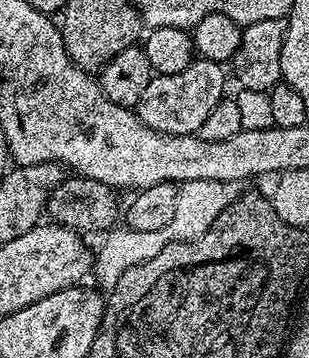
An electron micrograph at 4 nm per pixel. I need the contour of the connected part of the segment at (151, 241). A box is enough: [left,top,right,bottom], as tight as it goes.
[92,180,242,291]

